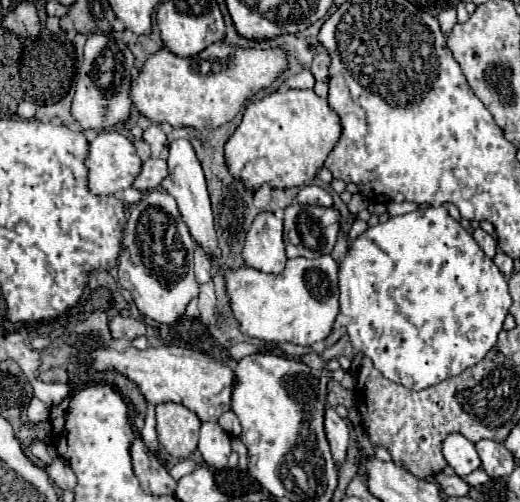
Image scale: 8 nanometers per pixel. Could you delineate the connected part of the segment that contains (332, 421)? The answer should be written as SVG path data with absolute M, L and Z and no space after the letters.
M326 406L324 412L324 430L326 430L326 438L330 442L330 450L332 456L338 464L344 462L346 458L346 450L348 450L348 426L346 420L342 420L336 410L332 406Z

